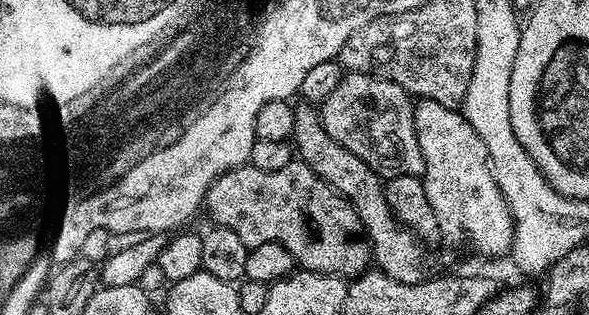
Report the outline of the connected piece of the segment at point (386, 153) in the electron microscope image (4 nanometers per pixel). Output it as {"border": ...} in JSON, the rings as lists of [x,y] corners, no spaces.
{"border":[[[356,71],[344,74],[342,81],[325,97],[318,108],[323,119],[325,133],[333,137],[349,153],[361,157],[384,180],[402,175],[422,176],[425,169],[425,157],[421,157],[421,145],[415,147],[417,133],[415,132],[415,108],[401,85],[388,79],[378,79],[376,75],[366,75]]]}

